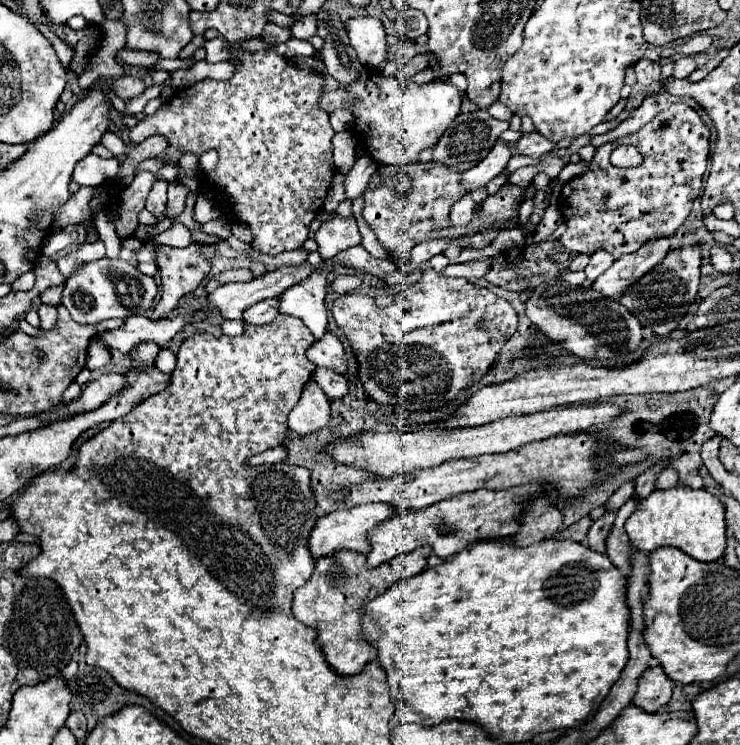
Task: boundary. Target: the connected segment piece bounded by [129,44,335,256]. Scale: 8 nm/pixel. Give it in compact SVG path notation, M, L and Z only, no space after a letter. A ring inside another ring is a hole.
M239 44L233 46L231 50L233 58L231 62L235 62L237 66L237 72L231 80L225 80L225 82L219 82L219 80L201 80L193 86L189 86L187 90L181 90L177 92L167 104L163 104L155 114L151 116L145 116L135 128L131 128L131 142L143 142L147 136L151 134L163 134L167 140L169 140L169 150L159 154L159 158L167 160L169 164L177 164L179 158L181 158L181 150L189 150L189 152L195 152L197 156L203 152L203 150L209 150L209 148L215 148L219 152L219 168L213 172L213 174L207 174L207 184L213 188L213 190L221 190L227 194L227 204L233 212L235 219L247 224L251 228L251 234L253 234L253 250L261 252L261 254L279 254L279 252L285 252L285 250L295 250L295 248L301 248L303 242L309 238L309 222L311 218L323 210L323 198L327 196L331 184L333 184L333 176L335 176L335 170L333 170L333 154L331 154L331 136L335 134L331 124L329 124L329 116L325 112L321 112L317 108L317 100L321 96L321 76L315 74L315 72L303 72L299 68L293 68L285 62L283 56L277 56L275 52L271 50L259 50L255 54L247 54L247 52L241 52Z

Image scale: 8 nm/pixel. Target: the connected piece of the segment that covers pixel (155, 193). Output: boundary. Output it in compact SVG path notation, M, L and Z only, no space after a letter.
M155 180L153 188L149 192L145 208L149 212L153 212L155 216L161 216L163 210L165 210L165 204L167 204L167 186L169 186L167 180Z

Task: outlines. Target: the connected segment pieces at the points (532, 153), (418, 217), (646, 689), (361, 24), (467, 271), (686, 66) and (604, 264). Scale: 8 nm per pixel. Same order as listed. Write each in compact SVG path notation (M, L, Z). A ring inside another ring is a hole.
M539 132L523 134L515 142L515 152L521 154L521 156L529 156L529 158L541 158L543 154L549 154L555 147L547 138L543 138Z
M416 163L410 171L412 177L412 189L405 194L395 192L393 176L399 172L399 166L379 166L377 172L382 182L377 190L365 190L365 208L363 218L373 228L377 240L391 250L395 260L403 266L407 266L411 258L411 248L429 236L425 232L441 226L451 226L449 222L449 210L451 206L465 194L465 190L459 186L461 174L457 170L449 170L443 164Z
M661 666L647 668L639 678L639 688L633 698L633 704L645 712L659 712L669 700L675 682L661 670Z
M371 16L351 18L347 22L347 34L349 34L349 44L355 48L359 62L363 66L377 68L385 64L389 52L387 52L383 24L377 18Z
M479 260L479 262L463 262L463 264L449 264L445 266L443 274L445 276L461 276L461 278L467 278L467 280L473 280L473 278L483 278L485 274L489 272L489 262L487 260Z
M681 56L673 70L673 78L687 78L695 68L697 68L697 62L693 56Z
M597 250L597 252L591 254L591 260L589 260L587 268L585 268L585 274L587 274L587 278L593 282L593 280L595 280L601 272L605 272L611 264L613 264L613 256L611 256L609 252L605 252L605 250Z

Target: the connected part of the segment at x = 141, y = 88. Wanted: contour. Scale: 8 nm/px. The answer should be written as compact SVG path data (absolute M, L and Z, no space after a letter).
M123 76L123 78L117 78L117 82L113 82L113 92L123 98L123 100L131 100L131 98L137 98L145 92L145 80L143 78L137 78L137 76Z

